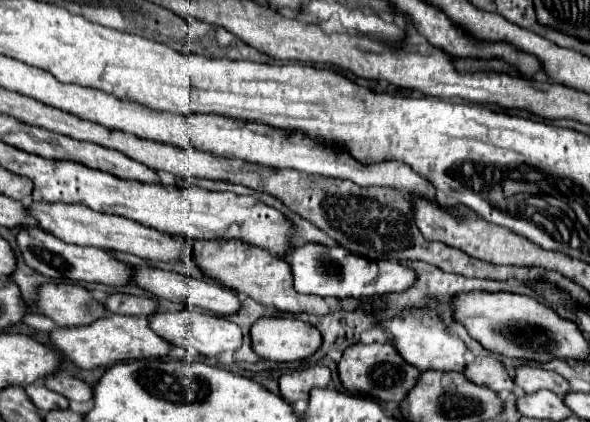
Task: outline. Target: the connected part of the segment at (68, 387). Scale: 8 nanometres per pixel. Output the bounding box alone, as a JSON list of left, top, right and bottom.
[45,374,93,402]

